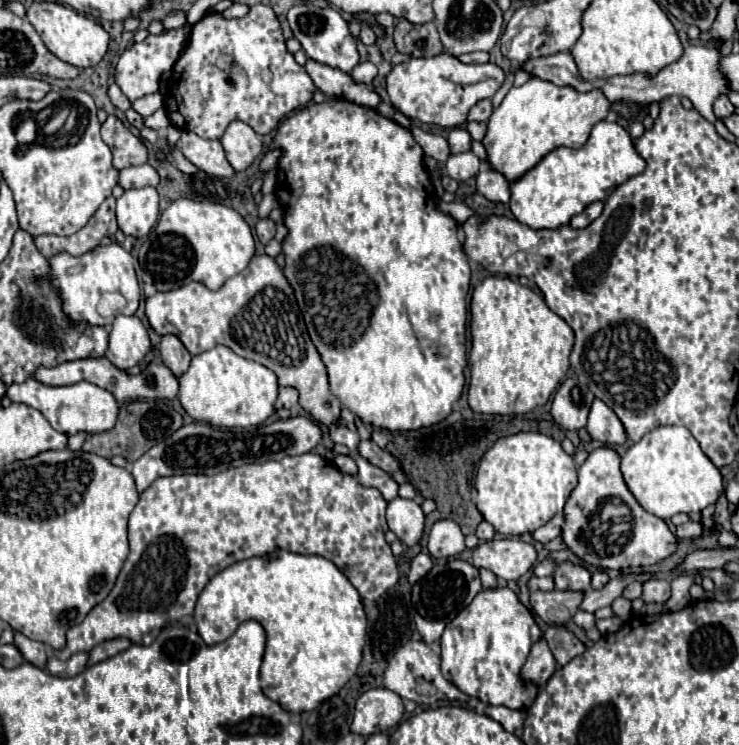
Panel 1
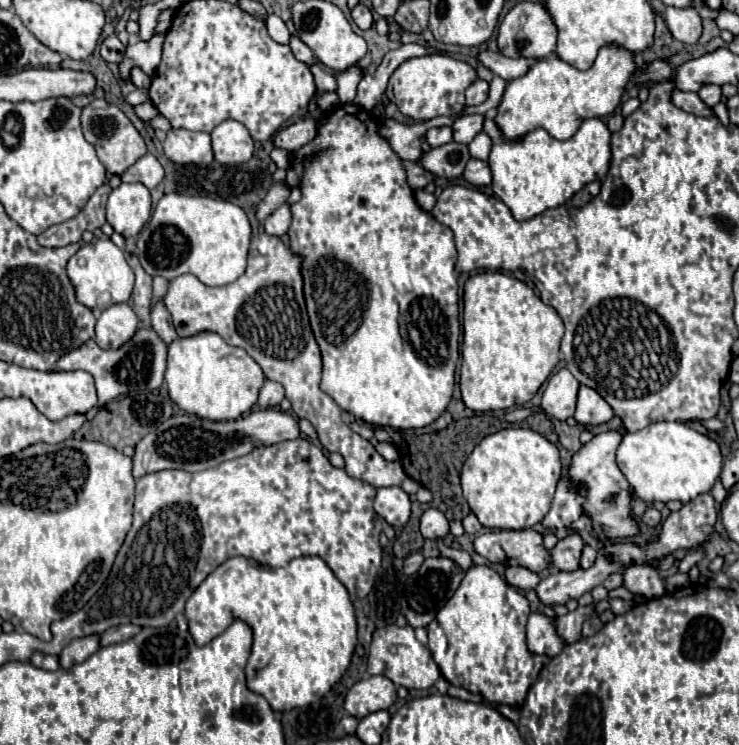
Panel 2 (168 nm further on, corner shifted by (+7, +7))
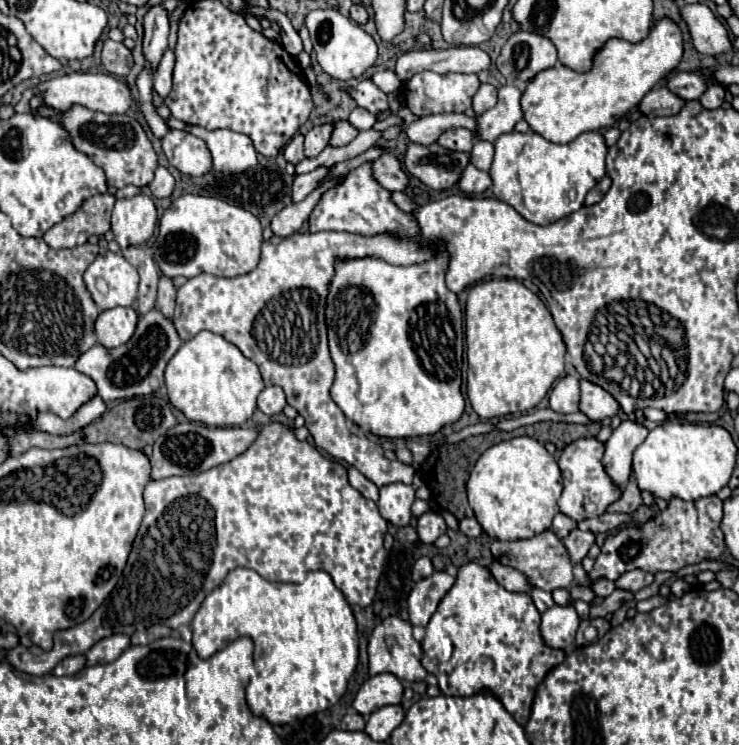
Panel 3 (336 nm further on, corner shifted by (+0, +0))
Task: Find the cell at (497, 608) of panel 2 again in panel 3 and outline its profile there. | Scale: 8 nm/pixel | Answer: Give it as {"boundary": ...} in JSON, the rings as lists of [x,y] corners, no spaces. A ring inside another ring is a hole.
{"boundary":[[[471,561],[459,567],[455,585],[425,625],[421,663],[427,673],[437,677],[443,695],[471,697],[481,689],[489,689],[501,697],[503,707],[515,721],[525,725],[539,683],[549,669],[565,659],[565,655],[555,655],[557,651],[543,643],[539,625],[541,615],[527,593],[503,589],[487,567]]]}

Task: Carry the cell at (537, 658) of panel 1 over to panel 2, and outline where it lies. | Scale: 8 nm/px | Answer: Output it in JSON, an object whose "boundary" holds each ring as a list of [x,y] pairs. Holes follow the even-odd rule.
{"boundary":[[[532,612],[526,626],[526,642],[532,654],[554,658],[562,652],[564,644],[552,626],[552,618]]]}

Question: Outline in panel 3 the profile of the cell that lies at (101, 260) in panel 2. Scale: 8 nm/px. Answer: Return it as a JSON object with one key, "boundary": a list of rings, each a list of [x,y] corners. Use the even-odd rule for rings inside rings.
{"boundary":[[[107,251],[105,255],[99,255],[85,271],[85,283],[87,289],[93,295],[93,301],[99,305],[99,309],[111,309],[117,305],[129,307],[135,297],[137,297],[137,285],[139,285],[139,275],[137,269],[119,253]]]}

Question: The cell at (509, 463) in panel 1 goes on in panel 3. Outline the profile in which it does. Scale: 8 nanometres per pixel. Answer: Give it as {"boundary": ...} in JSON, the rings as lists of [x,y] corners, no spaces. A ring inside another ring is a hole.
{"boundary":[[[515,437],[489,447],[477,459],[467,481],[467,498],[477,521],[491,539],[501,541],[529,539],[547,531],[559,511],[557,499],[561,491],[557,461],[531,437]]]}

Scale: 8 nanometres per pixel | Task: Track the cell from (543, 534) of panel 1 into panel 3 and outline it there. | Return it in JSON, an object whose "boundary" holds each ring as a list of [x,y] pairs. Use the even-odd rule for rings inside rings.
{"boundary":[[[581,437],[571,441],[559,457],[559,469],[563,473],[563,493],[559,497],[559,511],[569,515],[573,521],[581,521],[587,517],[599,517],[607,511],[611,503],[621,497],[621,489],[607,475],[601,457],[605,443],[595,437]]]}

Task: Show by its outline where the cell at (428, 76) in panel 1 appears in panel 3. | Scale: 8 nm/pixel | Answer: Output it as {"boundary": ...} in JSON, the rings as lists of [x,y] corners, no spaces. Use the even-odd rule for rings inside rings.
{"boundary":[[[423,71],[413,75],[413,79],[405,83],[403,91],[405,91],[407,107],[417,117],[425,117],[431,113],[463,113],[467,107],[471,107],[471,99],[477,89],[479,89],[477,75],[463,75],[463,73],[439,75],[433,71]]]}

